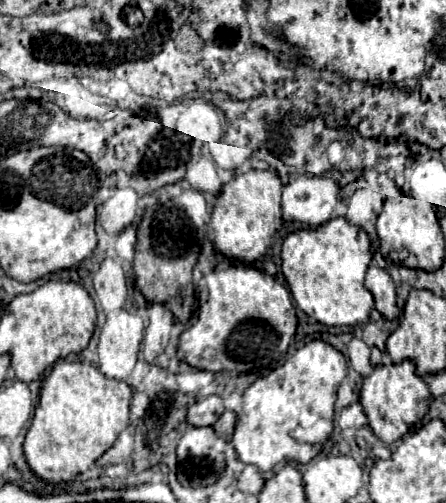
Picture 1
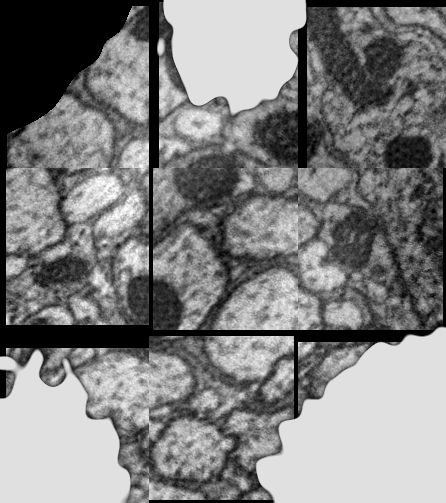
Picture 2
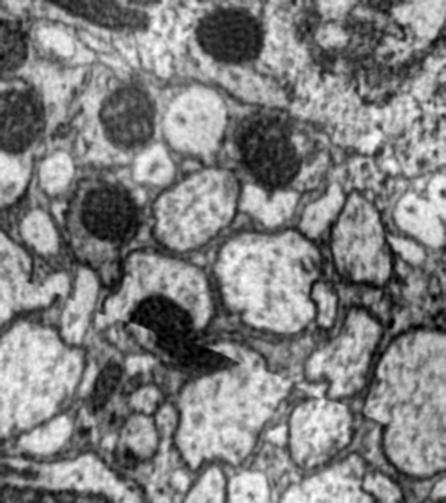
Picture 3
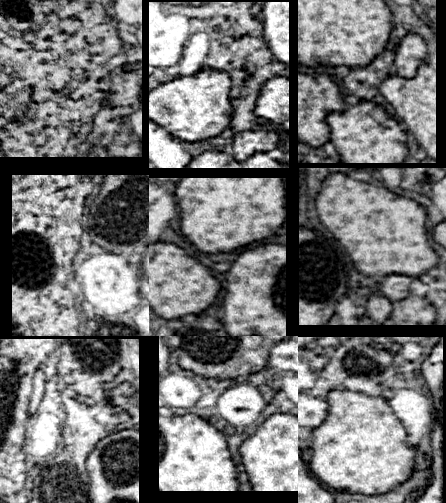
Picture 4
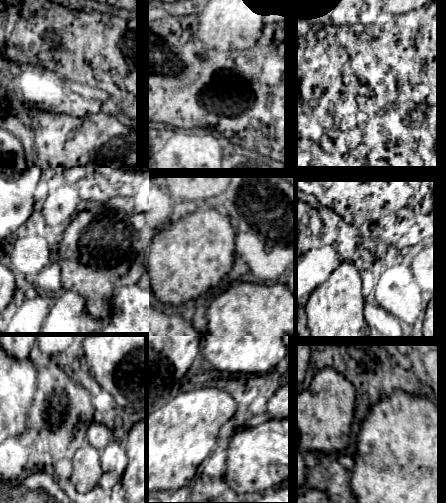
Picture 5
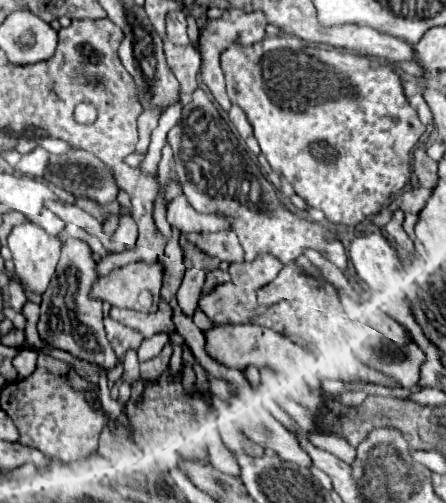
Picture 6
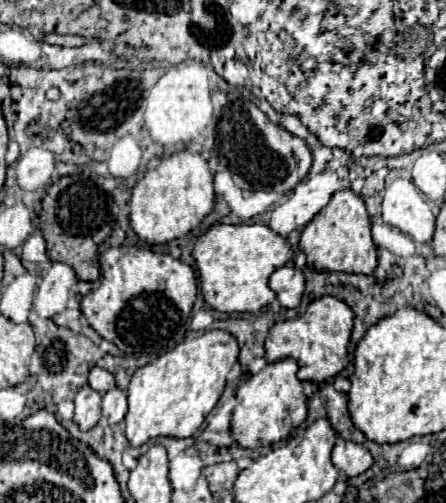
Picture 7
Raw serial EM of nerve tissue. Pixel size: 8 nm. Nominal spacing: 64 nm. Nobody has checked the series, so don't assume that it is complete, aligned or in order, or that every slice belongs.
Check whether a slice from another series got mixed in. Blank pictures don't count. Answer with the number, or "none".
6

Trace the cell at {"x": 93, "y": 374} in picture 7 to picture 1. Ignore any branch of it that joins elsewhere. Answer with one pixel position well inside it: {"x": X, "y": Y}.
{"x": 206, "y": 411}

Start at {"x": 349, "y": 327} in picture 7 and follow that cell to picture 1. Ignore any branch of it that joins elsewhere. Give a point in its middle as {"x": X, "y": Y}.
{"x": 425, "y": 339}

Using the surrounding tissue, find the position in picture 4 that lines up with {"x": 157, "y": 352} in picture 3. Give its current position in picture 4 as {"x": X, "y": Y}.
{"x": 338, "y": 299}

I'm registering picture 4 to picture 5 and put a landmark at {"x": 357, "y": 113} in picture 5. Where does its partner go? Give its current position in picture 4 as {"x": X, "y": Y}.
{"x": 2, "y": 114}

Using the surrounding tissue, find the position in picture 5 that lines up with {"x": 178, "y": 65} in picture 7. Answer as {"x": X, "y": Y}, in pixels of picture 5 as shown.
{"x": 187, "y": 126}

